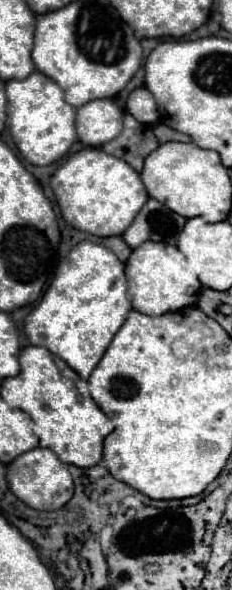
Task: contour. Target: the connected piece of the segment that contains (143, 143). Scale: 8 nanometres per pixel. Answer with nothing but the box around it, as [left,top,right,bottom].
[101,113,159,171]

